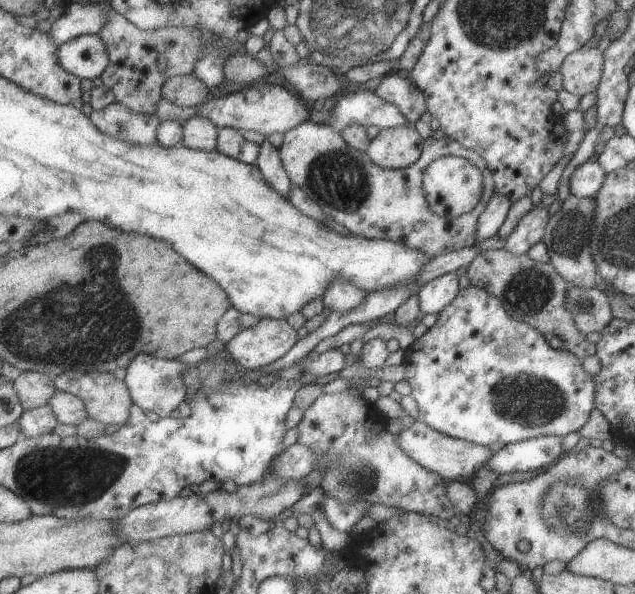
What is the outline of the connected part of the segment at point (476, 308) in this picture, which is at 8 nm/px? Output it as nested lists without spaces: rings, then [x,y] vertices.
[[[468,286],[459,289],[456,297],[440,313],[438,318],[428,329],[428,331],[405,351],[405,358],[402,363],[406,365],[405,380],[411,387],[411,396],[417,403],[419,409],[418,420],[422,420],[426,425],[438,431],[438,433],[448,437],[464,440],[470,443],[488,446],[490,443],[502,443],[504,447],[508,444],[521,442],[537,438],[538,436],[561,436],[564,437],[572,431],[578,431],[588,419],[593,410],[595,387],[592,377],[584,371],[581,359],[578,359],[573,353],[562,348],[552,349],[541,333],[538,333],[533,327],[525,323],[512,319],[502,308],[500,302],[483,289]]]

